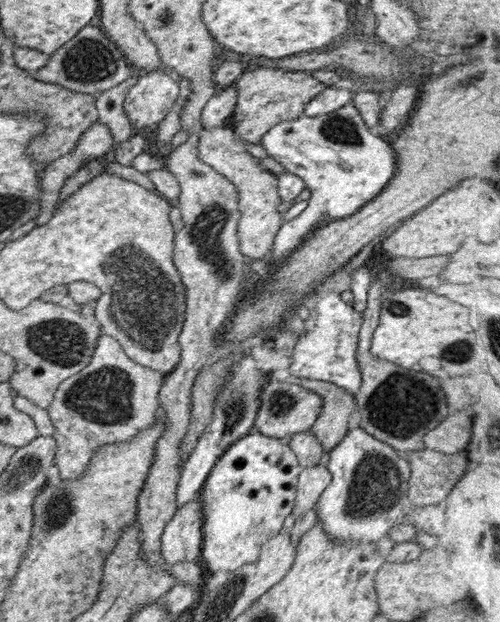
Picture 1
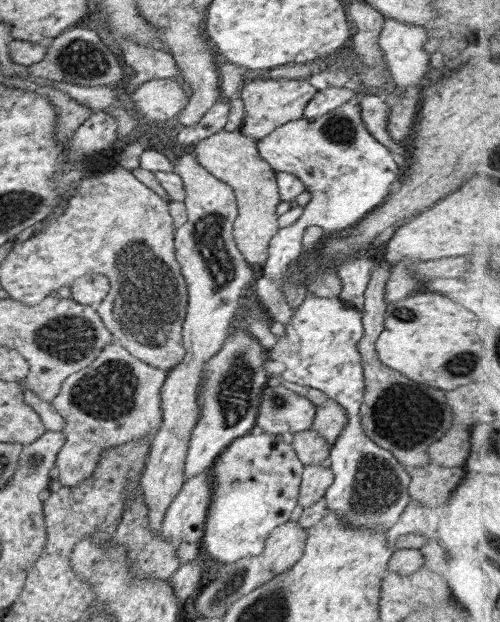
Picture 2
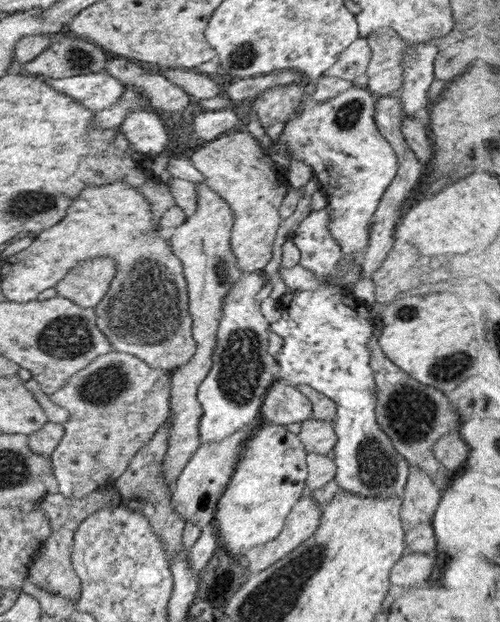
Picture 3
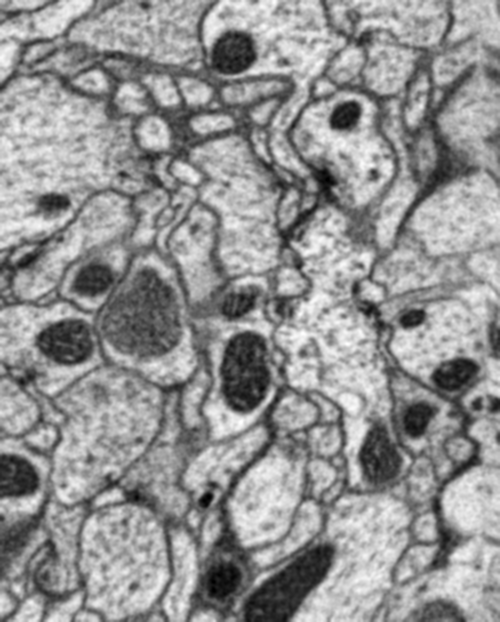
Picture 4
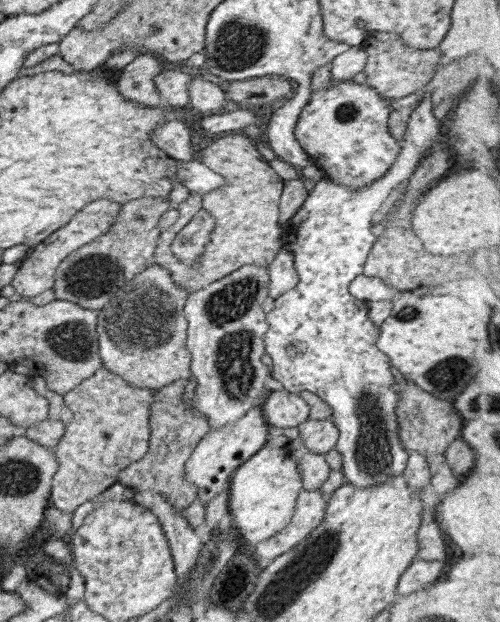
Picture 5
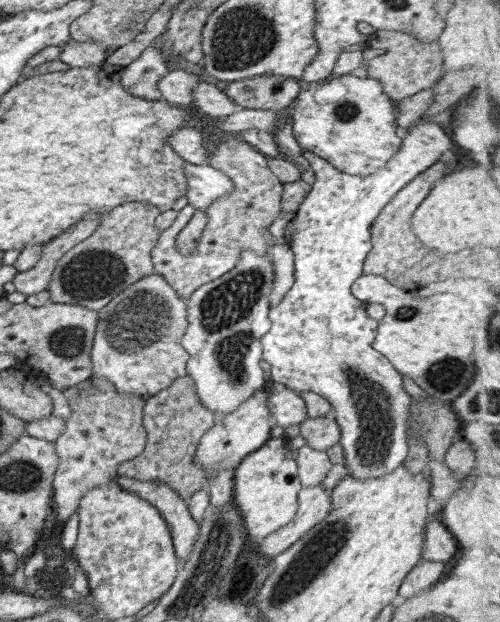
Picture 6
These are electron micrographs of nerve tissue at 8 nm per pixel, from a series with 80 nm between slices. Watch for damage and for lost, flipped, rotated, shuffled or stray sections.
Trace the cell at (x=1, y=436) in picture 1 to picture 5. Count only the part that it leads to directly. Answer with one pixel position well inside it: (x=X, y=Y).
(x=11, y=394)

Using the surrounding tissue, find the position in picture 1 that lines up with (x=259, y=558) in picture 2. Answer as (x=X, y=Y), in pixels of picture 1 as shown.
(x=258, y=564)

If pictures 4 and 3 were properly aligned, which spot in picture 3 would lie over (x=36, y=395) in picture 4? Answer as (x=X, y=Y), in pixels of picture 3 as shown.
(x=41, y=392)

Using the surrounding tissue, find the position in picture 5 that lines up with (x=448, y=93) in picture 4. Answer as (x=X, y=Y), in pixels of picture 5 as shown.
(x=450, y=96)

